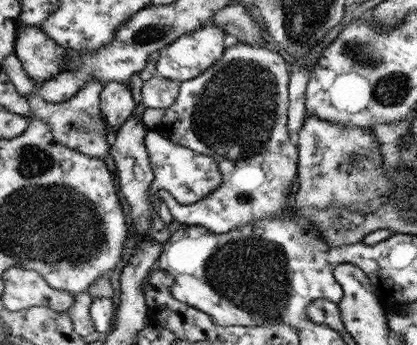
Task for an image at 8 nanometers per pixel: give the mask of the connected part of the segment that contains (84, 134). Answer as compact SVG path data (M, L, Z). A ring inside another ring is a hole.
M88 81L78 94L64 102L49 103L38 93L28 96L28 100L30 101L31 111L40 120L48 124L60 144L76 149L86 156L103 159L112 151L111 138L115 133L114 130L107 128L106 117L104 117L101 109L100 96L103 87L104 83L100 81Z

